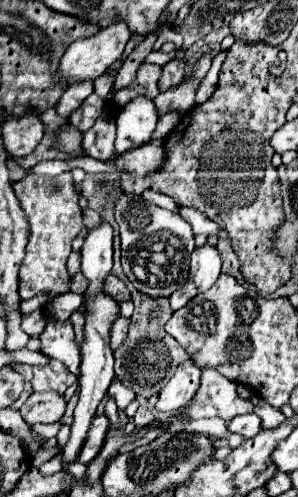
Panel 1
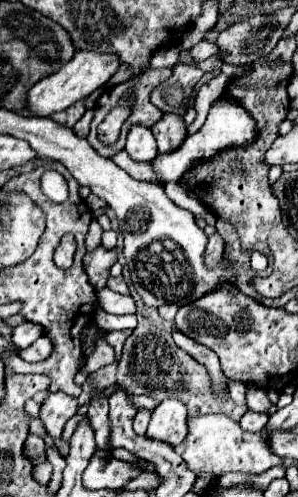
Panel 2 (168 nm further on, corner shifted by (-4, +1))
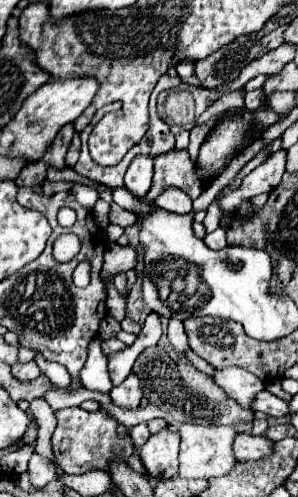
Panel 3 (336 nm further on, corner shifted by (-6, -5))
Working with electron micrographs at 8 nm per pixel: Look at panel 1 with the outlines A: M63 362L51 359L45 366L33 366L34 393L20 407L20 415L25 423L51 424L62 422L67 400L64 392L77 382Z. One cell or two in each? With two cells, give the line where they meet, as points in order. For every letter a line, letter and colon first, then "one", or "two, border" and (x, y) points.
A: two, border (34, 392), (52, 390), (62, 395)

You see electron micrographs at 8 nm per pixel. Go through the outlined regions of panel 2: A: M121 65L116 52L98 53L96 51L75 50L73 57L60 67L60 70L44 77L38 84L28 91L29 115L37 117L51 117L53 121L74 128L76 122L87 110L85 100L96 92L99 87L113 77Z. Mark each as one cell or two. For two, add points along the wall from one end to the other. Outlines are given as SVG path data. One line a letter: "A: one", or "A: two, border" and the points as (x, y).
A: two, border (85, 99), (79, 98), (71, 105), (54, 112), (51, 116)

